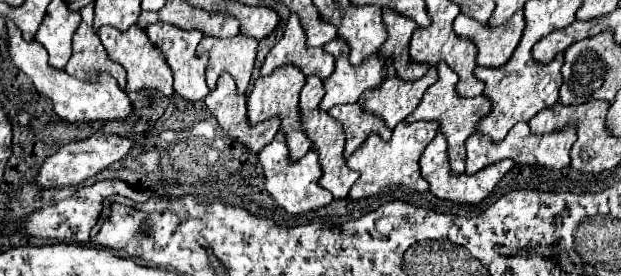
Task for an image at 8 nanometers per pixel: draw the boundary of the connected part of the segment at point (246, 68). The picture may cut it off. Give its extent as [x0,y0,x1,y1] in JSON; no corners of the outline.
[200,35,258,95]

